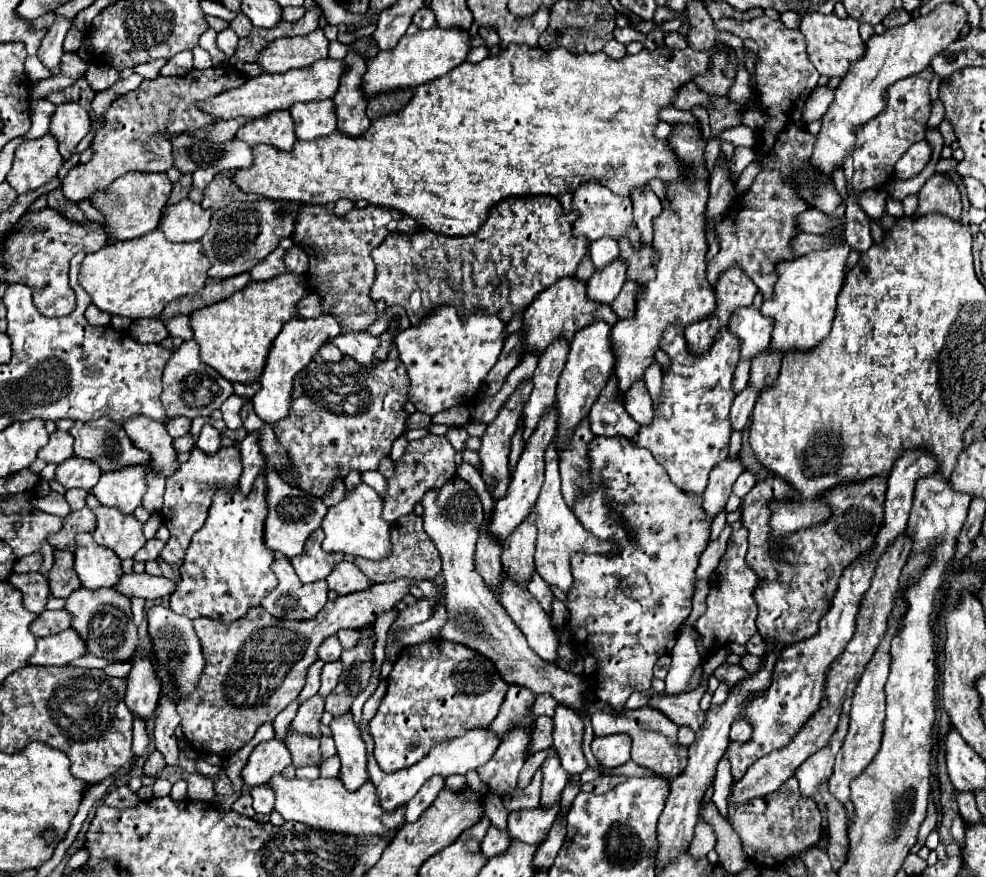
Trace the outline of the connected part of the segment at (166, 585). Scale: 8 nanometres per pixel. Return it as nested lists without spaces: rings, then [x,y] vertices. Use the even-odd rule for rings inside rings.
[[[123,574],[119,584],[115,586],[115,590],[119,590],[125,596],[139,596],[145,600],[153,600],[153,602],[161,602],[165,596],[171,596],[177,590],[177,582],[173,582],[171,578],[157,578],[151,574]]]

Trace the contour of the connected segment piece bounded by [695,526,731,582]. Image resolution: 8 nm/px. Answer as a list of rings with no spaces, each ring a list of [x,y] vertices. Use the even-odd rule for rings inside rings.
[[[725,526],[725,528],[723,528],[723,532],[719,534],[719,538],[717,538],[715,542],[711,542],[711,544],[709,544],[709,548],[701,554],[701,562],[699,562],[697,572],[695,572],[697,582],[701,582],[701,580],[709,580],[709,576],[711,576],[713,568],[717,566],[719,558],[723,556],[723,552],[725,552],[725,548],[727,548],[729,536],[731,536],[731,526]]]

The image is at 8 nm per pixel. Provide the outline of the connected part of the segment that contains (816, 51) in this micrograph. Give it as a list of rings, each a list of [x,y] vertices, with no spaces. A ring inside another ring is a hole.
[[[801,14],[801,32],[805,34],[807,54],[821,76],[843,78],[849,72],[851,64],[865,56],[865,42],[861,40],[857,28],[859,24],[857,20],[851,20],[851,16],[847,20],[839,20],[835,14]]]

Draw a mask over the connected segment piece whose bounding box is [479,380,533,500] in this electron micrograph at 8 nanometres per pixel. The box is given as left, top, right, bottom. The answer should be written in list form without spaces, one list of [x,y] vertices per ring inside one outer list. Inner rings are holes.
[[[525,380],[519,384],[519,388],[509,396],[509,400],[505,402],[505,406],[501,408],[499,416],[487,424],[487,430],[481,438],[481,450],[479,450],[479,456],[481,456],[481,476],[483,480],[489,480],[487,484],[487,490],[491,492],[493,500],[501,500],[505,494],[507,494],[507,488],[509,488],[509,482],[511,482],[511,470],[509,470],[509,452],[511,452],[511,438],[513,434],[517,432],[519,428],[519,420],[521,420],[521,410],[525,406],[523,400],[529,400],[529,394],[531,394],[531,380]]]

